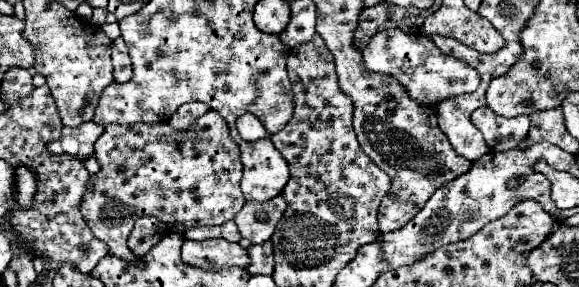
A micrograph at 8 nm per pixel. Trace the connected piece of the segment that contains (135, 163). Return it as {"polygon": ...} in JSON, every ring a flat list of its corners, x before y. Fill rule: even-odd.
{"polygon":[[216,110,206,112,186,130,176,130,168,122,108,124,100,140,96,140,94,144,94,156,100,164,100,172,90,174,80,212,92,234,108,246,111,255,134,262,137,266,144,266,144,263,130,252,126,244,136,216,166,216,166,226,184,234,194,226,224,224,242,210,240,178,243,165,240,150,230,136,228,122]]}

